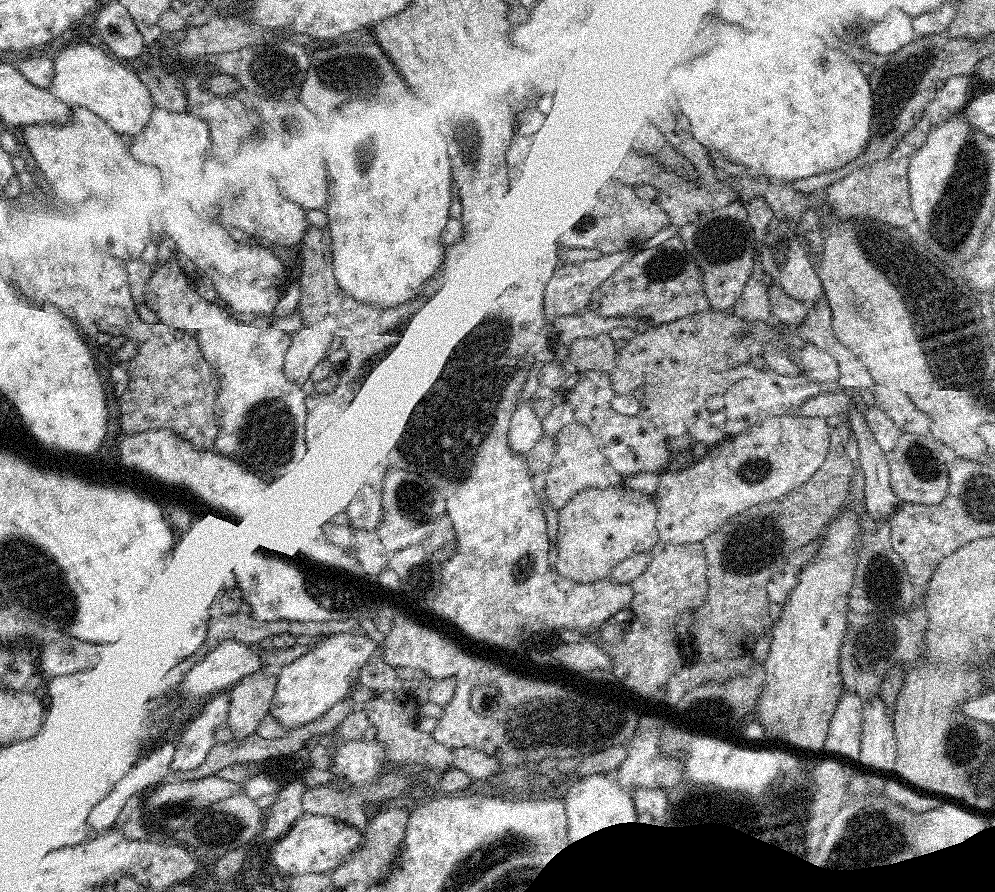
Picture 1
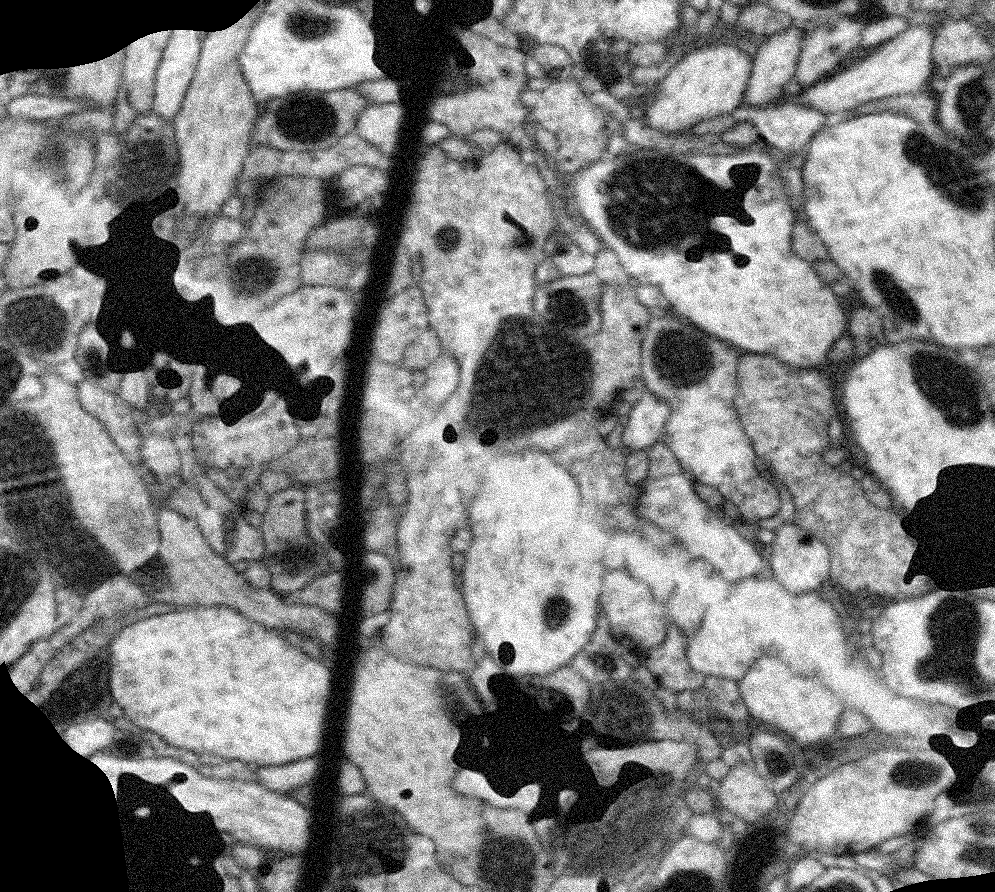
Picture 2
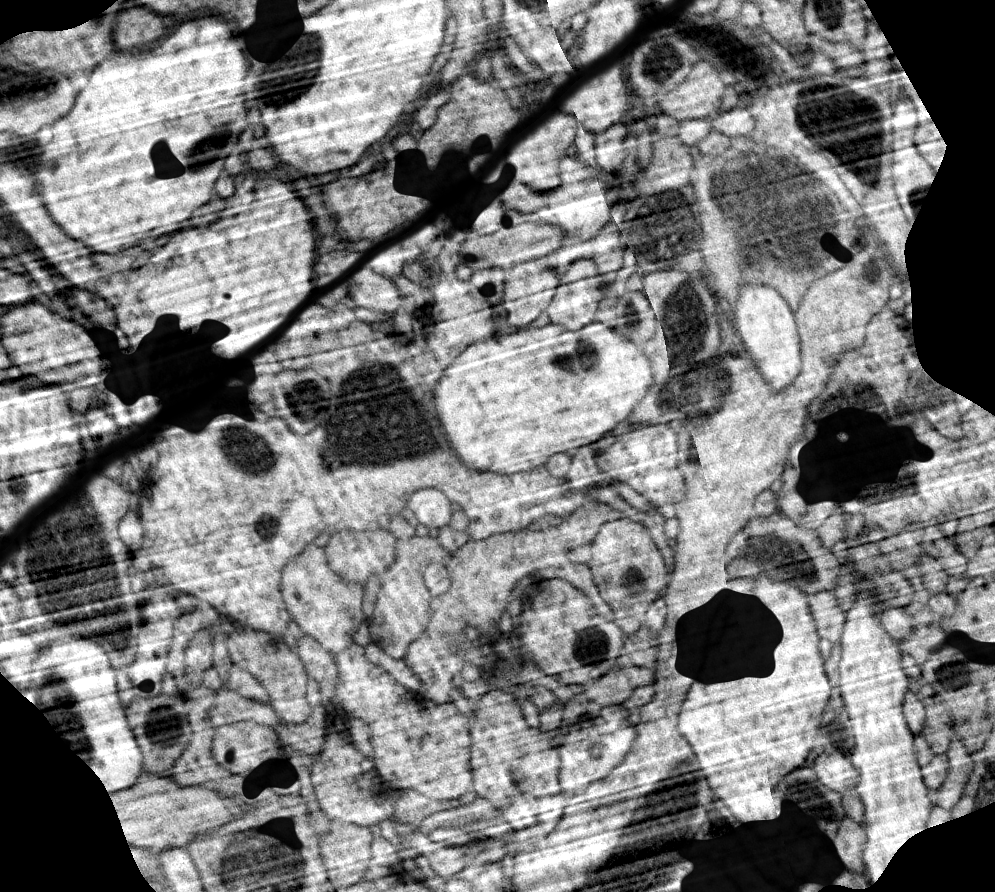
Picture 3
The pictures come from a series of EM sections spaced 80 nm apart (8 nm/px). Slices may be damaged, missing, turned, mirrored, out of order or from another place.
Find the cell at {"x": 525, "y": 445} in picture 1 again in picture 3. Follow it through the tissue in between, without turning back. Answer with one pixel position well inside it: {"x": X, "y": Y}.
{"x": 431, "y": 508}

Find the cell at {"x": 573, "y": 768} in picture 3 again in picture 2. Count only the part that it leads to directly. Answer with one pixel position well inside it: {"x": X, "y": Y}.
{"x": 221, "y": 523}

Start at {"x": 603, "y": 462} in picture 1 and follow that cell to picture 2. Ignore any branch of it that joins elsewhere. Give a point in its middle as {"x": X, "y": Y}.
{"x": 386, "y": 326}

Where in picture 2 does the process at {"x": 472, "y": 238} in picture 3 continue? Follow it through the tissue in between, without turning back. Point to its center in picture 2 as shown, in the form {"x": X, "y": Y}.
{"x": 685, "y": 605}

